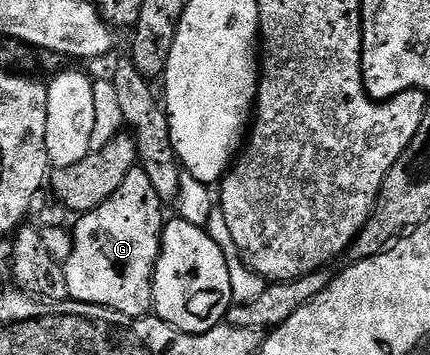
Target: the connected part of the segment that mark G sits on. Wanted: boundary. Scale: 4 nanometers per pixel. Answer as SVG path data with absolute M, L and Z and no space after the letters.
M138 165L103 205L84 212L81 220L72 224L73 248L63 266L74 304L93 303L132 319L146 318L153 311L153 274L161 256L161 210L161 198Z

